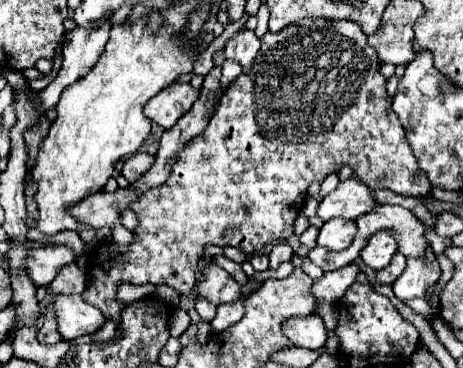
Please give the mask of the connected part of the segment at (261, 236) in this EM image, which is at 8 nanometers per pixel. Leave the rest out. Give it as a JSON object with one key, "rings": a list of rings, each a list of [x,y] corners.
{"rings":[[[303,19],[297,25],[289,25],[279,33],[267,33],[261,39],[261,49],[259,55],[253,63],[253,71],[249,75],[239,75],[231,87],[221,95],[219,99],[219,107],[215,111],[215,115],[211,117],[207,129],[197,135],[193,141],[189,141],[189,145],[185,145],[185,149],[181,149],[181,153],[177,153],[169,181],[165,181],[165,185],[159,185],[157,189],[149,189],[149,193],[141,193],[141,197],[137,197],[137,201],[133,201],[133,205],[129,205],[129,209],[137,215],[139,225],[133,229],[133,243],[131,245],[119,245],[115,241],[99,241],[89,253],[87,253],[87,271],[89,271],[89,283],[87,289],[81,293],[81,297],[85,297],[85,301],[89,301],[91,305],[97,305],[97,309],[101,309],[105,319],[111,319],[117,323],[117,333],[111,341],[117,341],[117,337],[121,337],[121,309],[125,309],[125,303],[121,303],[117,299],[117,289],[121,283],[131,283],[131,285],[169,285],[179,293],[189,293],[195,285],[195,267],[199,263],[199,259],[205,253],[207,245],[219,245],[219,247],[237,247],[241,251],[245,251],[247,255],[257,253],[263,245],[267,245],[269,241],[285,241],[293,235],[293,221],[297,217],[297,207],[295,201],[303,201],[307,195],[307,189],[313,181],[323,181],[327,175],[331,173],[339,173],[339,169],[343,165],[351,165],[353,167],[353,177],[357,177],[359,181],[365,181],[367,185],[371,185],[373,189],[391,189],[395,193],[401,195],[411,195],[411,197],[423,197],[431,191],[431,183],[425,177],[425,173],[421,173],[415,155],[411,153],[411,147],[405,139],[405,129],[401,127],[395,111],[391,109],[391,97],[387,95],[385,89],[385,77],[379,73],[379,57],[375,53],[373,47],[369,47],[367,43],[367,35],[361,31],[361,27],[353,21],[327,21],[327,19]]]}

